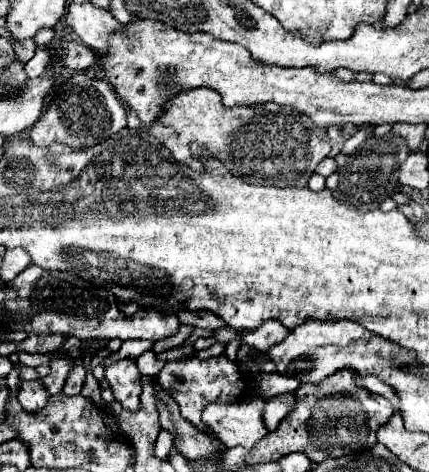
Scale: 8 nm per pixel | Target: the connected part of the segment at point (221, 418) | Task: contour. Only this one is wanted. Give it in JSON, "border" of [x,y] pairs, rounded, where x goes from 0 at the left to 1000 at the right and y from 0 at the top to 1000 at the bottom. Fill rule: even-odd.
{"border":[[[587,845],[578,854],[550,850],[531,858],[485,858],[471,871],[471,888],[527,947],[564,943],[569,951],[587,951],[625,922],[611,871],[615,854],[615,845]]]}

